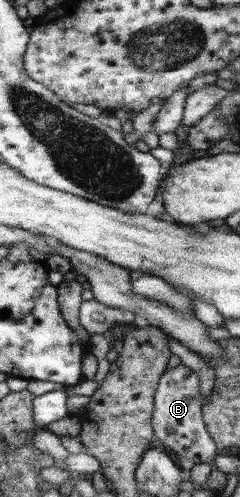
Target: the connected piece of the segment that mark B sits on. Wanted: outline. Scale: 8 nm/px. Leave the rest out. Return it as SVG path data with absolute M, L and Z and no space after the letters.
M180 363L168 368L160 378L154 394L154 411L151 424L155 436L159 438L177 459L191 458L195 463L212 463L216 454L216 444L205 427L202 417L202 399L199 393L199 376L189 366Z

